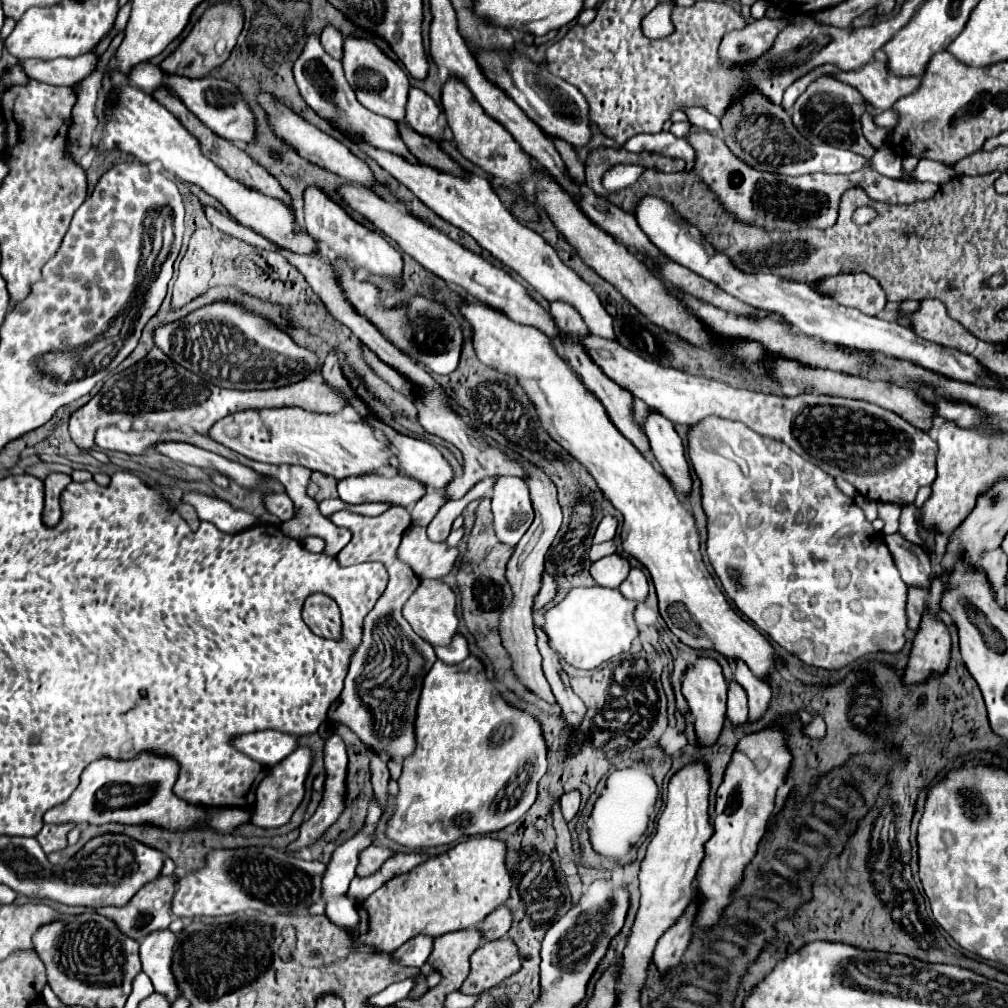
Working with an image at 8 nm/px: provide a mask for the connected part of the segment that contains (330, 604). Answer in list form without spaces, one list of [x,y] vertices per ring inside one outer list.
[[[324,593],[310,595],[303,605],[302,619],[318,637],[341,639],[340,609],[332,597],[328,597]]]

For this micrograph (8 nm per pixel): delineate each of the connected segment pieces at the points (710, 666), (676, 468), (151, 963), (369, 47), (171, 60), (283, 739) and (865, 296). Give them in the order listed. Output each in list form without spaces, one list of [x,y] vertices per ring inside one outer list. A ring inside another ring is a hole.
[[[702,657],[698,659],[698,663],[694,665],[694,669],[686,671],[684,681],[682,681],[682,695],[688,701],[690,713],[694,715],[696,723],[696,737],[698,737],[698,745],[700,747],[710,747],[718,741],[722,727],[724,727],[724,719],[726,719],[726,691],[728,691],[728,683],[722,675],[720,665],[714,659]]]
[[[652,409],[652,417],[644,421],[644,431],[646,431],[646,437],[650,439],[654,459],[662,469],[662,473],[670,479],[676,491],[688,493],[692,487],[688,461],[684,455],[682,439],[674,431],[672,421],[668,421],[656,409]]]
[[[169,929],[154,931],[143,939],[139,949],[142,971],[154,983],[156,993],[168,997],[170,1007],[180,997],[172,977],[172,953],[177,942],[177,936]]]
[[[346,37],[344,39],[344,57],[342,57],[344,73],[348,83],[352,85],[358,101],[370,109],[372,113],[384,115],[394,121],[404,121],[404,107],[408,103],[408,77],[406,73],[392,61],[388,59],[372,41],[368,39],[356,39],[356,37]]]
[[[234,1],[226,3],[226,5],[216,5],[210,7],[200,21],[192,27],[190,35],[180,43],[180,47],[166,57],[160,67],[164,69],[164,73],[178,73],[182,77],[190,77],[190,79],[200,79],[206,77],[212,69],[220,67],[232,53],[236,39],[242,31],[242,23],[244,23],[244,13],[238,5],[234,5]]]
[[[256,731],[240,735],[234,741],[236,749],[256,759],[258,763],[272,767],[298,749],[298,737],[280,731]]]
[[[846,273],[826,277],[820,281],[820,289],[828,291],[830,297],[840,305],[860,309],[866,315],[876,315],[886,305],[884,289],[868,273]]]

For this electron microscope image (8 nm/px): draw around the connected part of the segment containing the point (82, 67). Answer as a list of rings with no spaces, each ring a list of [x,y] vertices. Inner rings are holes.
[[[84,53],[80,57],[72,59],[24,59],[20,61],[24,67],[24,73],[30,79],[44,81],[48,85],[68,85],[72,87],[74,83],[86,79],[98,63],[98,57],[94,53]]]

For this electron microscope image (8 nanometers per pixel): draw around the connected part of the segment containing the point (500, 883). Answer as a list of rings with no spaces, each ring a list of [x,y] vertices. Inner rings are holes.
[[[486,835],[464,841],[408,873],[392,877],[360,907],[360,925],[350,933],[352,939],[392,953],[418,933],[440,937],[450,931],[476,927],[510,895],[512,875],[504,865],[504,857],[504,841]]]

